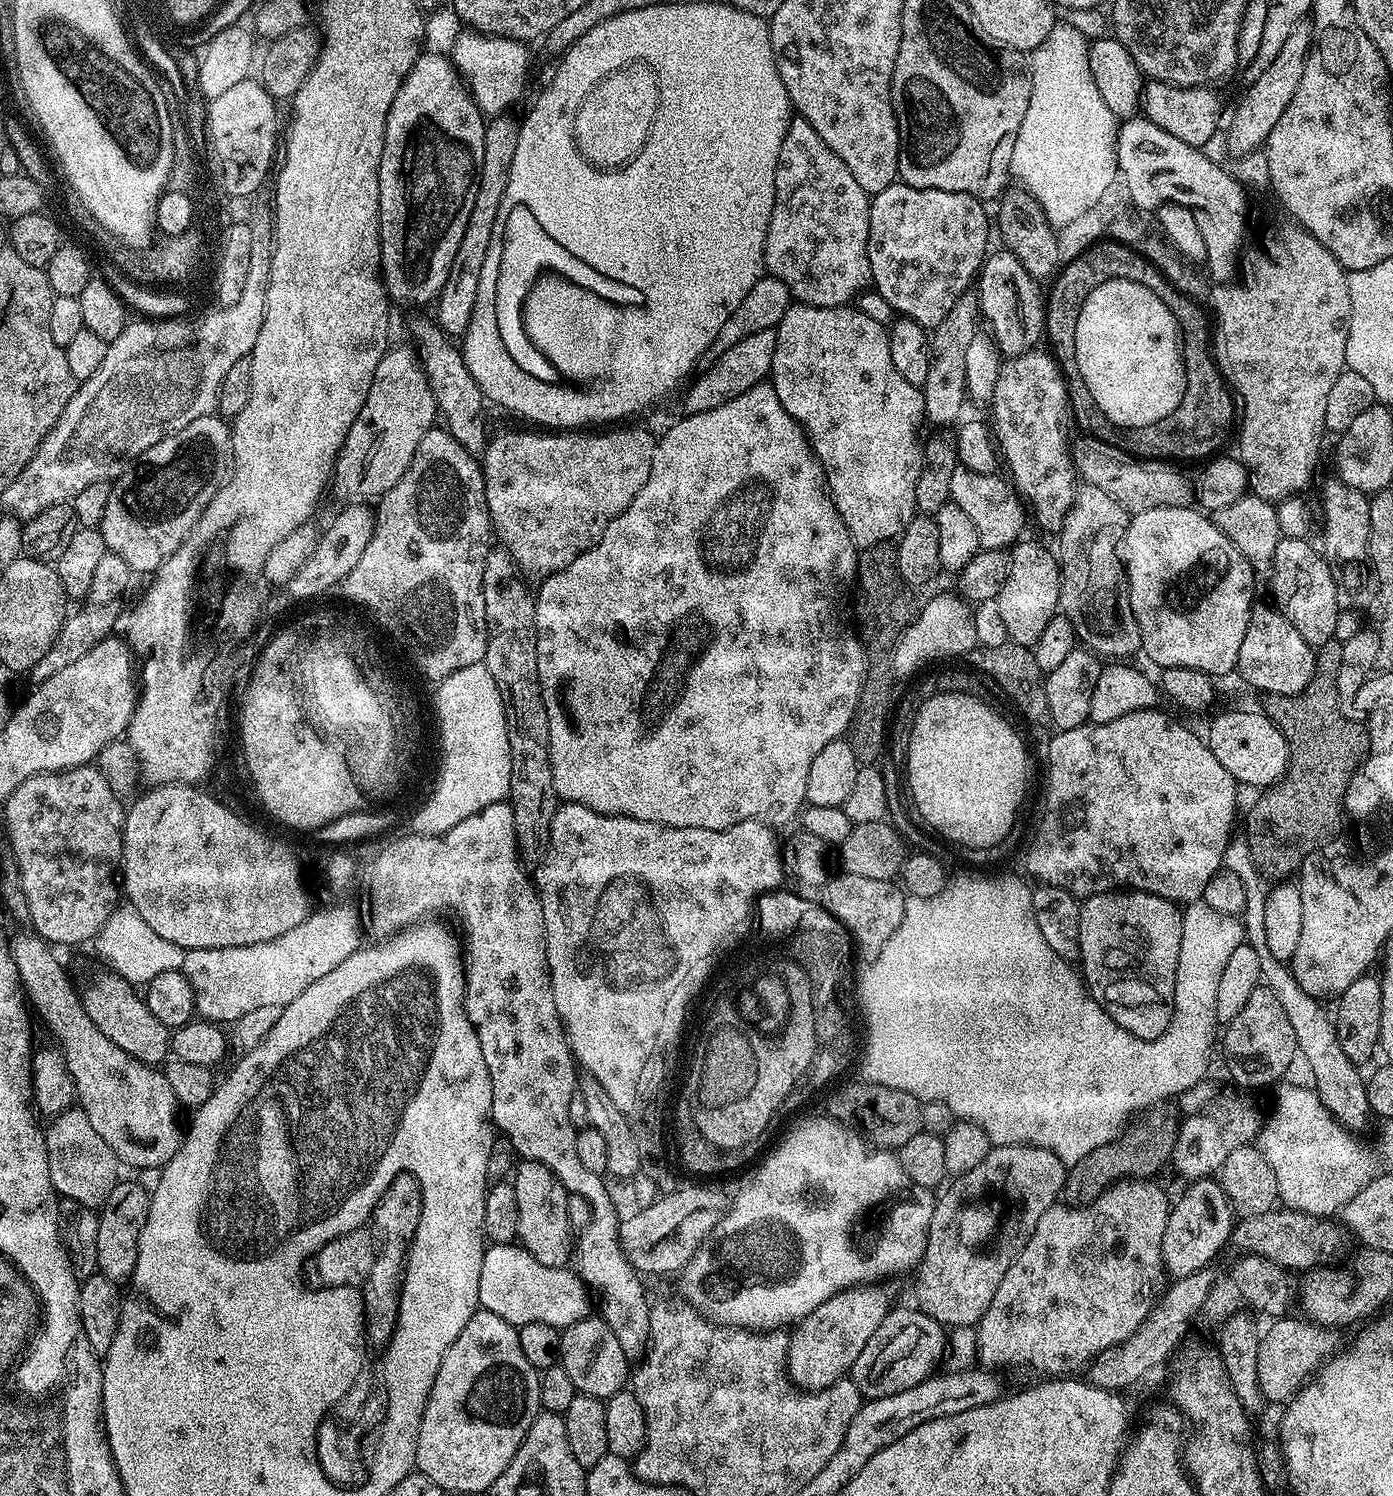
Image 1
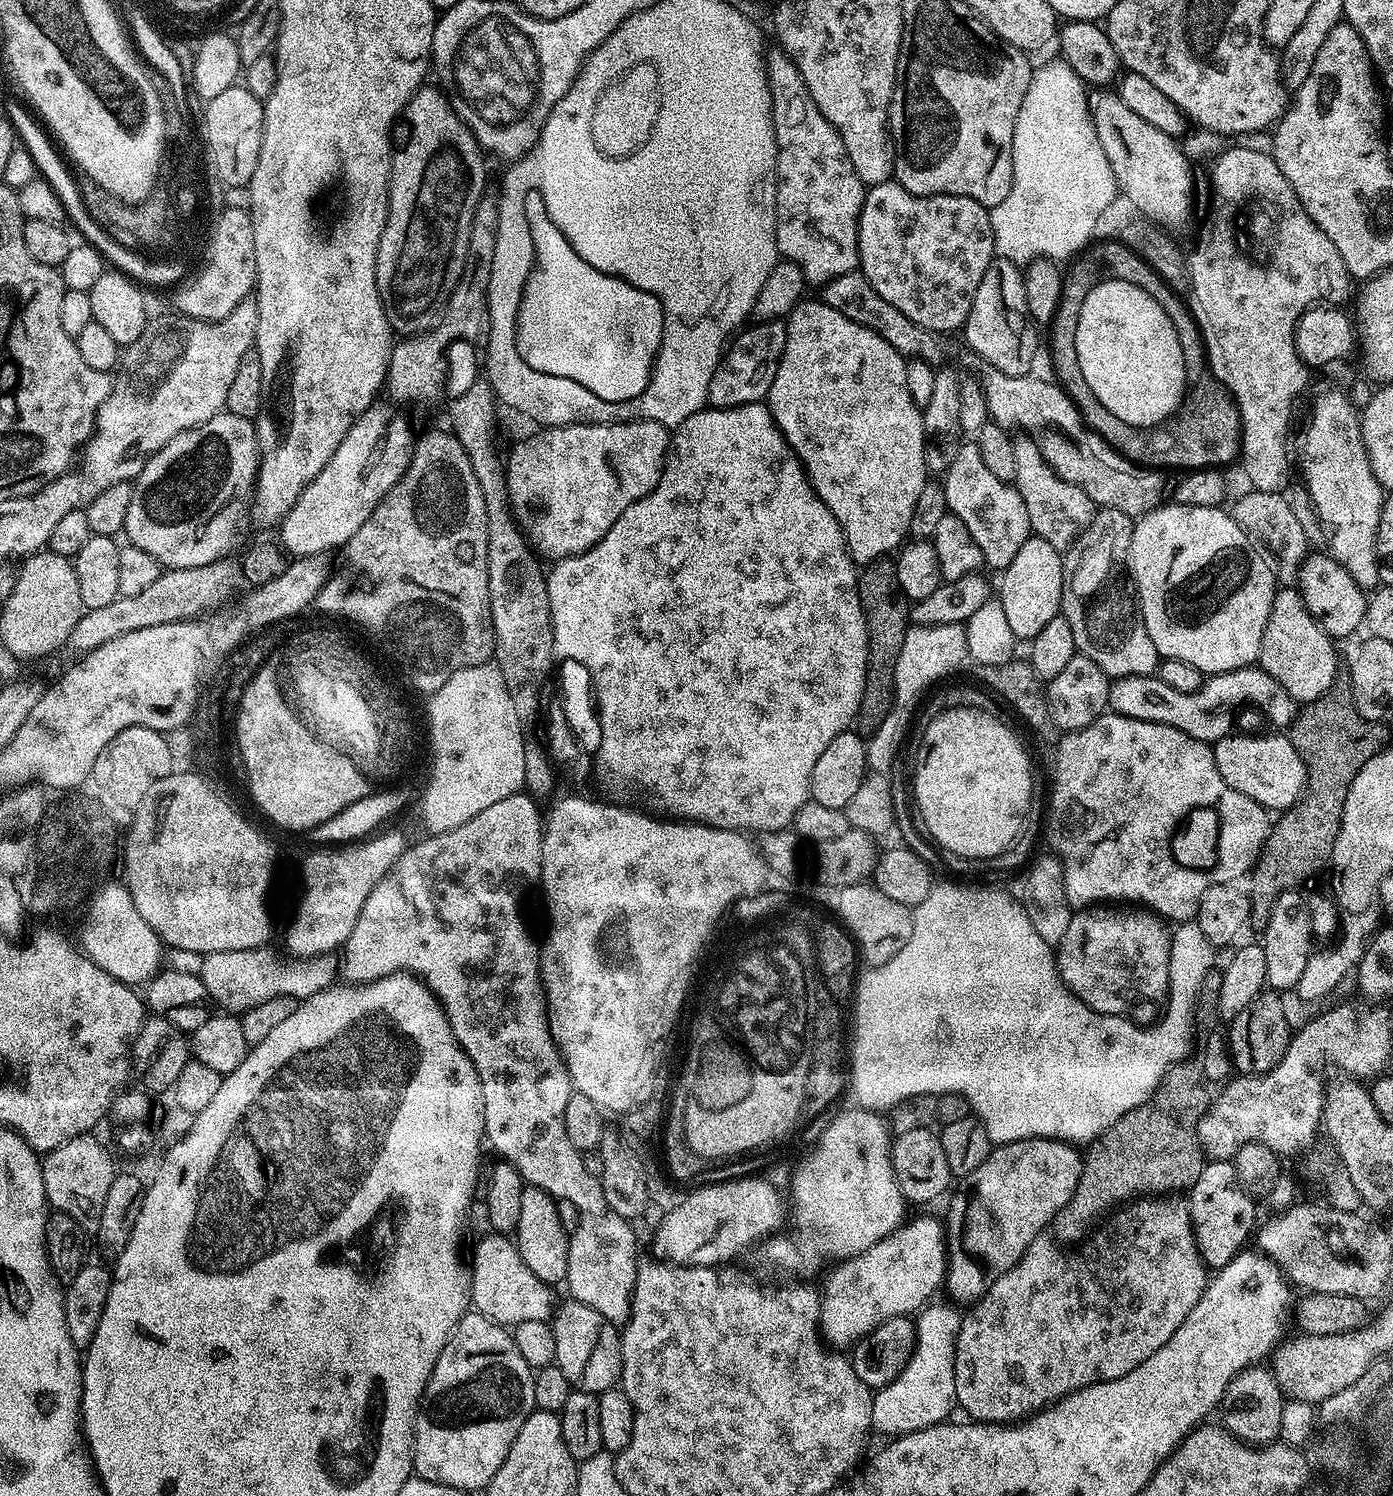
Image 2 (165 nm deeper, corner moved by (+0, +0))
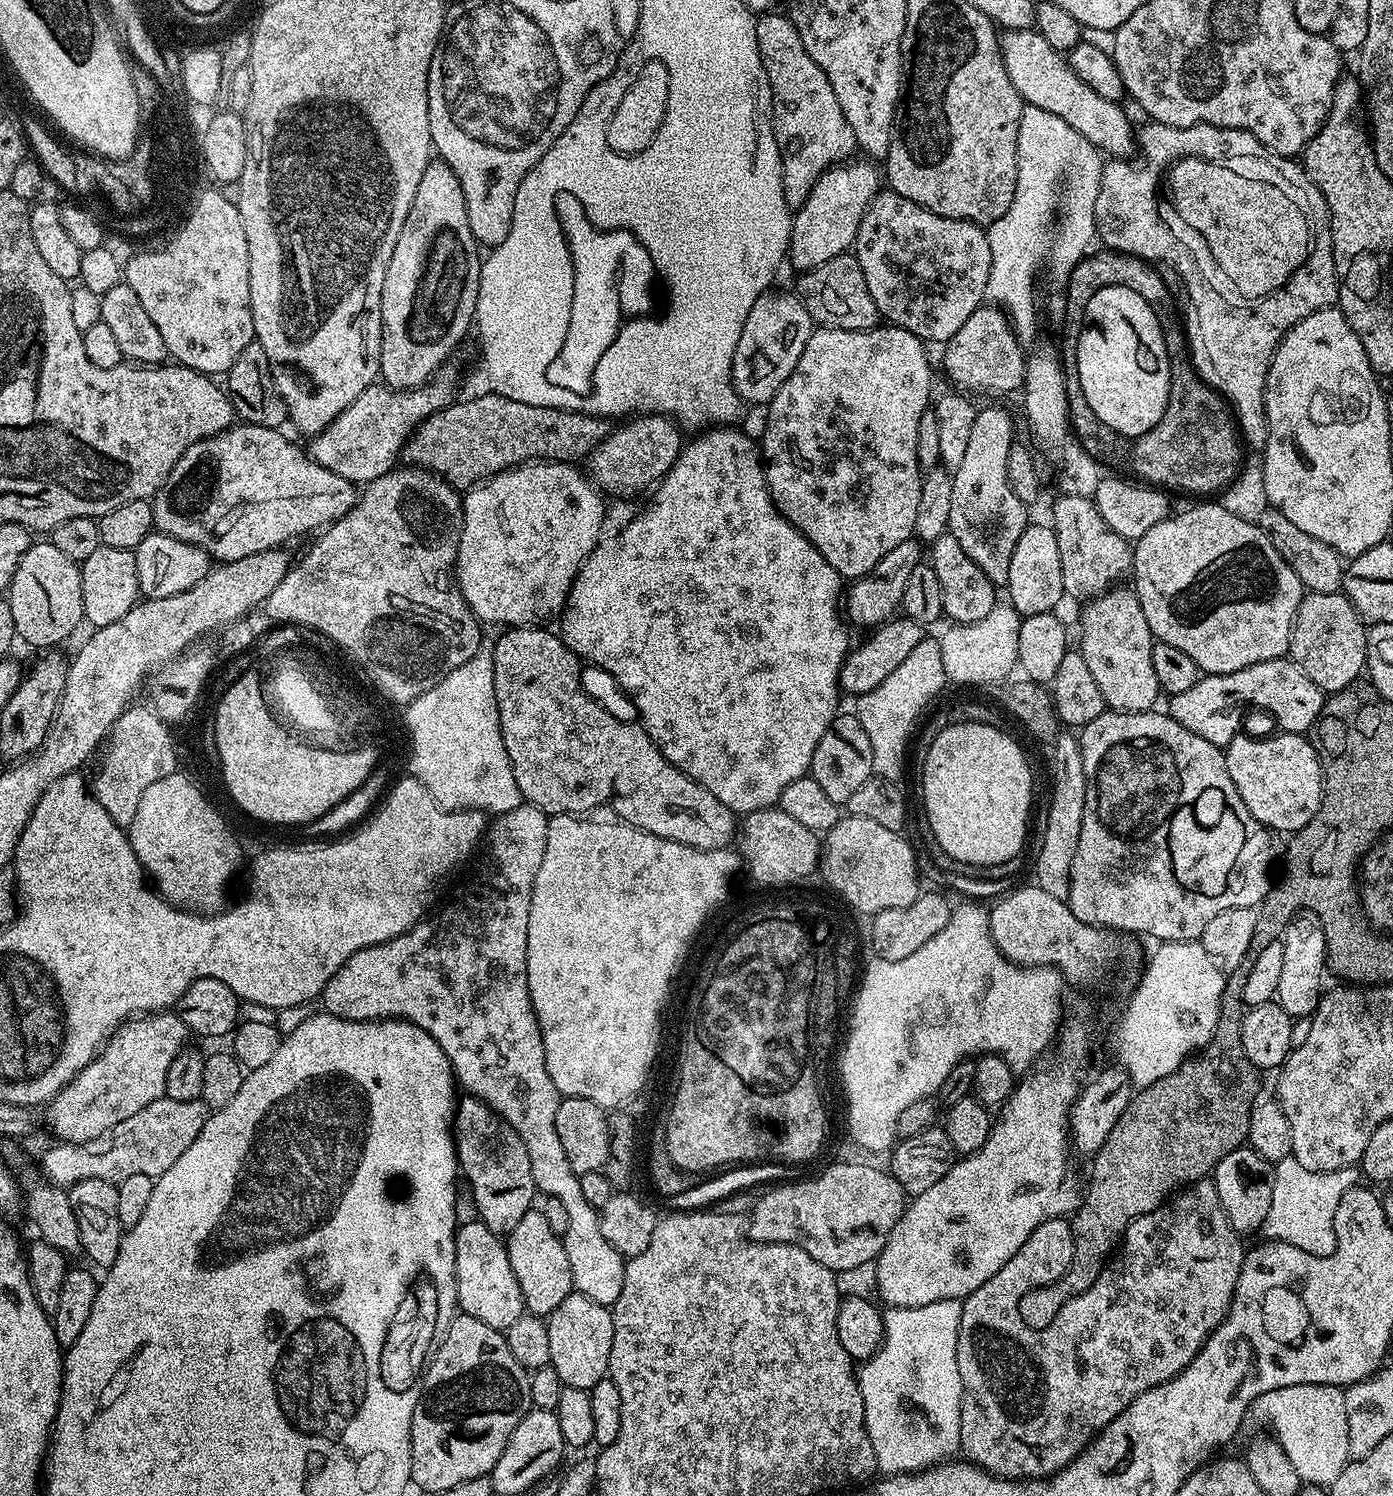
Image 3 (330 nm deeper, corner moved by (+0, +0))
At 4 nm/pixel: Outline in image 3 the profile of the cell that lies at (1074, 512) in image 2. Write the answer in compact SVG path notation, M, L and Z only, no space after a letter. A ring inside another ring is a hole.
M1057 495L1057 500L1052 504L1052 520L1050 527L1058 538L1058 554L1062 558L1062 586L1065 597L1088 602L1093 598L1099 598L1109 591L1125 575L1132 570L1132 549L1133 545L1129 541L1123 540L1110 526L1106 526L1106 518L1098 514L1095 499L1087 496L1066 496Z

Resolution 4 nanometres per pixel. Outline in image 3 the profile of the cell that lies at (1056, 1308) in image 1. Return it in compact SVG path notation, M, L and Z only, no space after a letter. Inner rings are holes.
M1211 1179L1197 1180L1195 1184L1177 1191L1167 1202L1155 1208L1150 1214L1142 1214L1124 1231L1122 1243L1118 1251L1105 1263L1102 1274L1082 1294L1070 1298L1062 1310L1058 1310L1058 1318L1046 1326L1046 1330L1034 1330L1022 1322L1018 1314L1018 1302L1022 1294L1026 1294L1032 1288L1045 1288L1064 1275L1064 1271L1072 1261L1072 1225L1067 1219L1043 1220L1026 1238L1022 1250L994 1274L978 1290L974 1290L962 1301L962 1318L958 1330L958 1374L962 1374L962 1386L964 1387L964 1400L960 1404L960 1452L977 1468L985 1468L987 1472L993 1472L996 1476L1003 1476L1006 1480L1038 1480L1053 1476L1080 1455L1089 1444L1092 1437L1106 1427L1138 1394L1174 1378L1185 1366L1198 1354L1198 1350L1208 1340L1208 1336L1224 1320L1224 1315L1232 1306L1232 1295L1238 1286L1238 1274L1242 1270L1242 1262L1246 1255L1246 1244L1243 1244L1241 1233L1235 1232L1226 1218L1226 1210L1222 1210L1222 1202L1218 1202L1218 1190Z

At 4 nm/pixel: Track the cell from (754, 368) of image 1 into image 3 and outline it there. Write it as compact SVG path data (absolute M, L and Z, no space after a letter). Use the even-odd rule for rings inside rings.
M795 291L763 292L754 302L750 314L746 317L746 326L742 326L742 338L732 355L732 385L745 405L767 405L778 394L782 382L790 378L806 342L814 331L814 321Z

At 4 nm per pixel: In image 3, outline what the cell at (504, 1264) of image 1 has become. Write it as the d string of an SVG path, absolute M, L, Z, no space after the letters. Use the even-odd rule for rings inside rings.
M477 1223L459 1225L454 1246L456 1267L456 1302L459 1311L466 1316L486 1322L486 1326L507 1330L518 1318L525 1315L522 1290L514 1270L510 1270L510 1258L505 1241L486 1225Z

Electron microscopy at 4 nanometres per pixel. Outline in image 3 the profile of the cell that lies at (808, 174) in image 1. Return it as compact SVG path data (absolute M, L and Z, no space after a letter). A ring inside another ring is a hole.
M776 10L763 13L756 21L756 37L772 91L772 129L782 162L782 190L788 207L795 210L804 205L814 182L827 168L835 168L857 151L854 130L850 130L850 122L846 122L846 114L842 114L842 106L834 98L830 78L806 54L802 38L788 15L779 16Z

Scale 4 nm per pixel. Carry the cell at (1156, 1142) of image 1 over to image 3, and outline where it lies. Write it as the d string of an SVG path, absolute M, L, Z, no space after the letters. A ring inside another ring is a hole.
M1243 960L1238 970L1227 973L1224 989L1220 995L1218 1010L1218 1026L1214 1030L1211 1042L1196 1055L1184 1061L1184 1065L1174 1074L1154 1082L1148 1088L1139 1089L1132 1101L1122 1110L1118 1122L1114 1122L1114 1130L1102 1142L1096 1151L1092 1164L1092 1177L1086 1180L1086 1191L1083 1193L1080 1207L1071 1217L1072 1225L1072 1261L1064 1271L1064 1275L1045 1288L1032 1288L1018 1302L1018 1314L1026 1326L1034 1330L1046 1330L1054 1318L1058 1318L1058 1310L1070 1302L1078 1294L1090 1290L1102 1274L1105 1261L1113 1255L1114 1245L1123 1237L1124 1231L1142 1214L1150 1214L1155 1208L1165 1203L1177 1190L1191 1186L1197 1180L1203 1180L1215 1169L1216 1164L1226 1154L1241 1147L1248 1138L1248 1123L1254 1101L1261 1095L1261 1073L1246 1058L1242 1050L1242 1022L1246 1005L1244 990L1246 974L1252 965L1251 960Z

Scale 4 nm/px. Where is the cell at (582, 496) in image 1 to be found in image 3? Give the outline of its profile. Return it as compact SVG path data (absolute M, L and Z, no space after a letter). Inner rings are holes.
M640 414L624 423L628 422L629 424L612 431L586 460L589 468L587 471L595 487L609 497L632 496L635 492L644 491L647 493L653 485L664 479L664 475L671 470L673 462L680 456L681 429L667 415Z

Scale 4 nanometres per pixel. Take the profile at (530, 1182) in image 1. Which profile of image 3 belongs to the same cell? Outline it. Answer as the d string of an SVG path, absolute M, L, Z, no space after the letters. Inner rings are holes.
M529 1210L522 1214L518 1226L514 1226L514 1230L507 1233L506 1247L510 1258L510 1270L514 1270L514 1278L518 1278L525 1309L531 1315L545 1318L554 1310L558 1310L562 1298L566 1298L574 1290L570 1258L566 1258L563 1239L554 1234L554 1230L550 1230L546 1218L542 1218L538 1210Z

